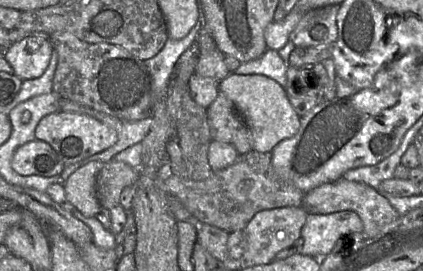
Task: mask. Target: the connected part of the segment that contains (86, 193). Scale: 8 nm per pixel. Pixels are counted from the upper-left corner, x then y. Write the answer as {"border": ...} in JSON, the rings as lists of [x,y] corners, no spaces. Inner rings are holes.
{"border":[[[91,161],[64,182],[66,199],[86,217],[95,217],[102,208],[96,195],[96,178],[103,165],[103,162]]]}

